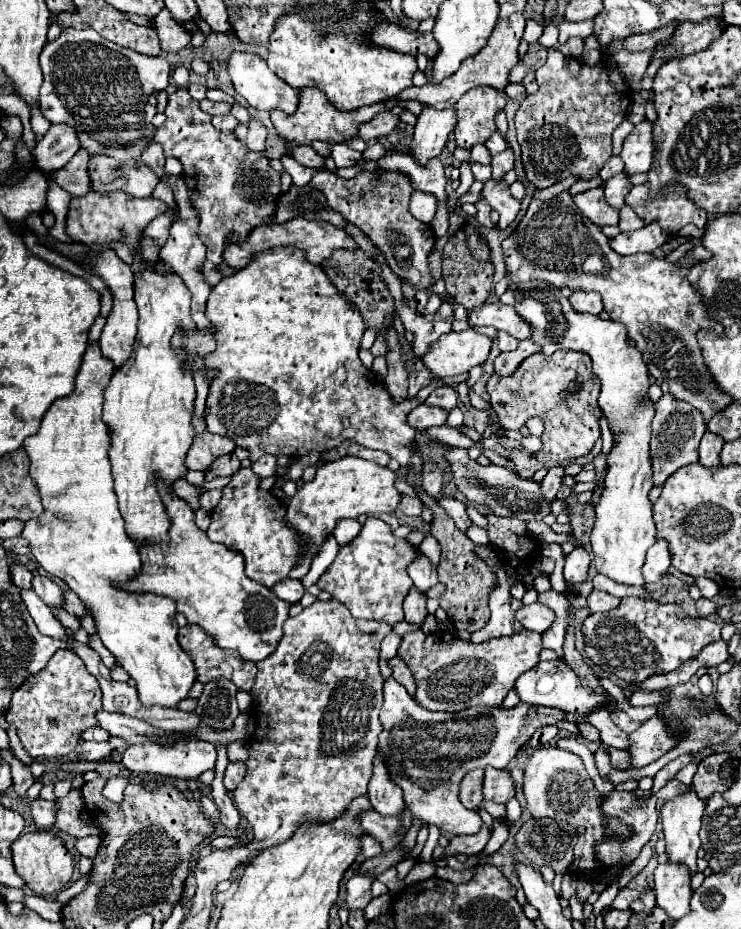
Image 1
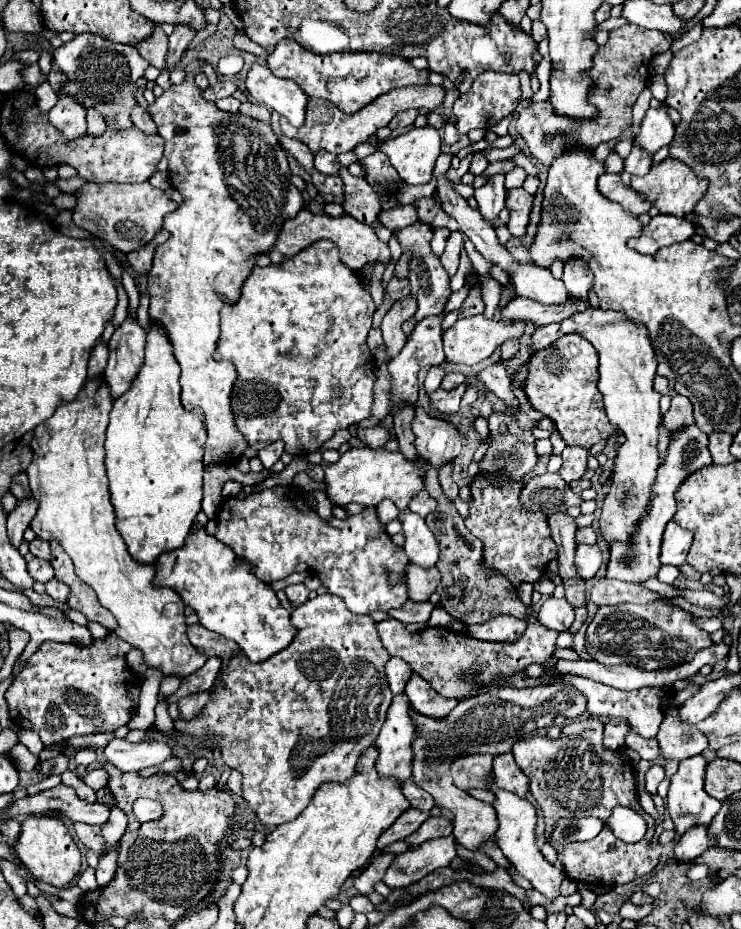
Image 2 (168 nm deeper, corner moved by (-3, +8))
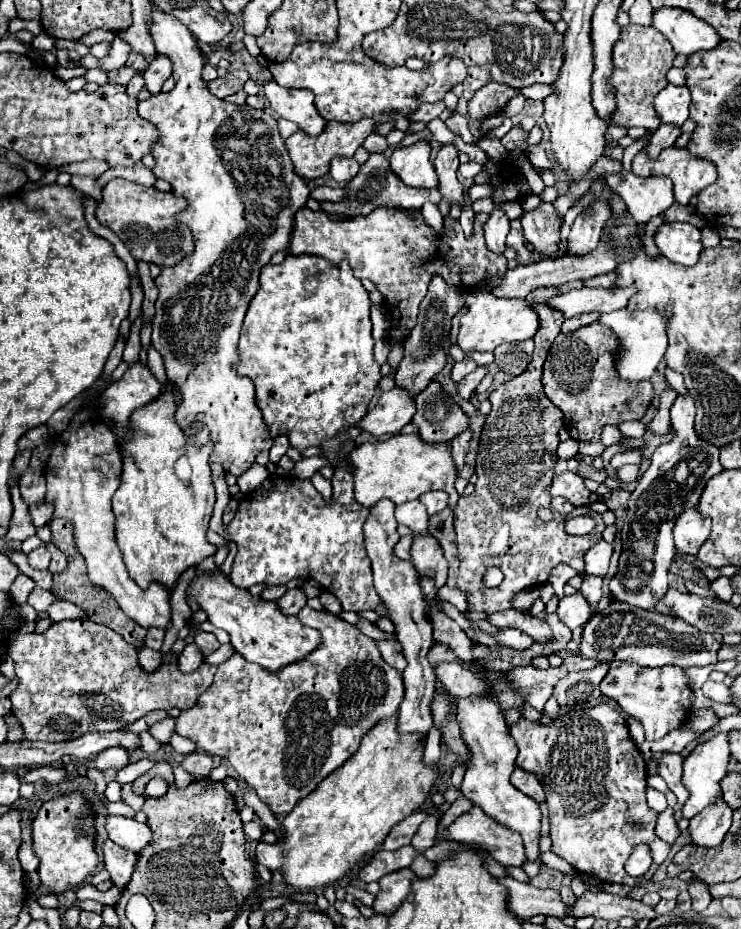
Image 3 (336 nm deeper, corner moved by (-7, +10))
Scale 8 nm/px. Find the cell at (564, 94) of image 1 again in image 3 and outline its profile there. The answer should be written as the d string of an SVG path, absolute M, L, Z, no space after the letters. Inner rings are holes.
M628 24L620 42L614 46L612 60L614 60L614 74L610 78L614 92L616 92L616 114L614 124L624 124L626 128L642 126L648 132L656 130L662 122L656 118L654 98L656 94L668 84L666 72L672 68L676 52L664 34L660 34L652 26L636 26Z

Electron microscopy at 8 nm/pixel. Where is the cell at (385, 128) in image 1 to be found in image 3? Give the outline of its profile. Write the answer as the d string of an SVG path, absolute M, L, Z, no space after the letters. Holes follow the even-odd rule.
M440 100L440 102L434 102L434 104L422 104L416 112L412 112L410 114L410 120L412 122L430 122L430 120L434 120L434 118L438 118L440 116L440 112L446 108L446 104L444 104L444 100Z

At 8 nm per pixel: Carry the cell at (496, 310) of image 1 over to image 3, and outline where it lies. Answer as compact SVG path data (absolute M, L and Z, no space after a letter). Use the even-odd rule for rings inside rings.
M580 288L568 290L548 304L564 314L564 318L572 318L584 312L614 312L626 308L634 288Z

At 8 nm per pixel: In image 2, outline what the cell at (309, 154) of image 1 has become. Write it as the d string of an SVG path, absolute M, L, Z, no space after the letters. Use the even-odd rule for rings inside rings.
M318 150L314 154L314 166L322 174L338 174L338 168L340 168L340 164L336 160L336 154L330 154L326 150Z

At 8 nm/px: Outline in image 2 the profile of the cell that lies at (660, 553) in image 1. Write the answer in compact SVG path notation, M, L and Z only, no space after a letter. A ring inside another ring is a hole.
M668 522L668 528L664 530L662 550L660 550L660 562L670 566L680 566L686 560L686 554L692 544L692 532L680 528L674 522Z

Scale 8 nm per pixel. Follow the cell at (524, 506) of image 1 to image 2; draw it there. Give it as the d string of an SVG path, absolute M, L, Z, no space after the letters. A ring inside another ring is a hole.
M546 472L524 484L520 504L524 510L540 510L546 516L552 516L556 512L566 512L570 506L580 506L582 498L568 490L568 484L558 474Z

